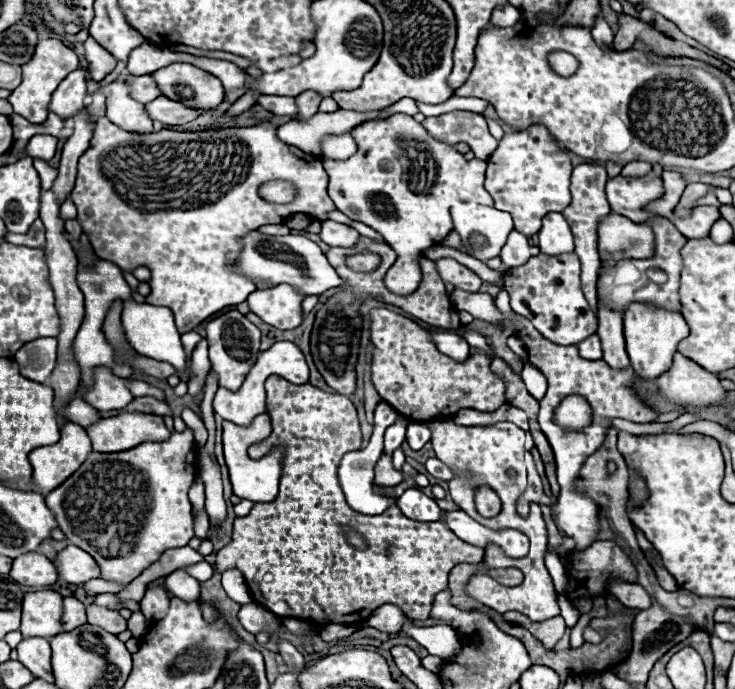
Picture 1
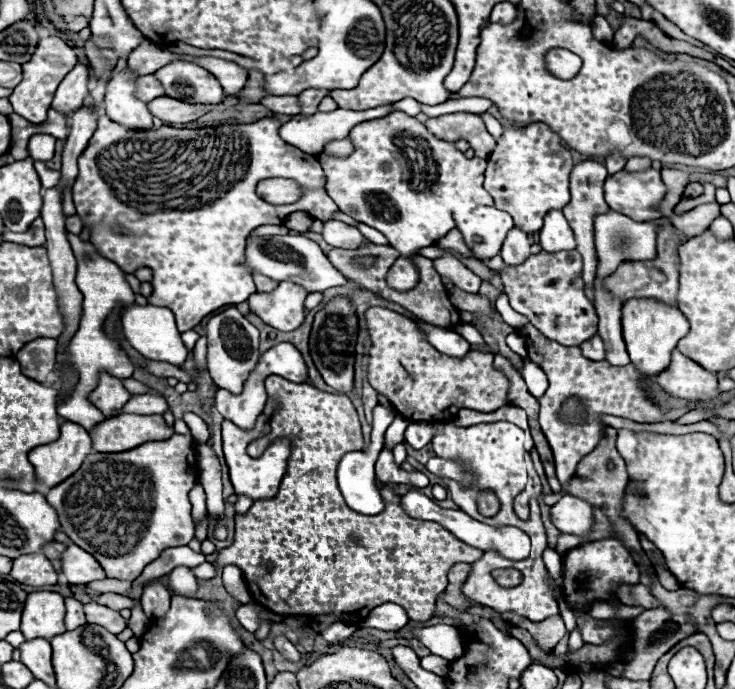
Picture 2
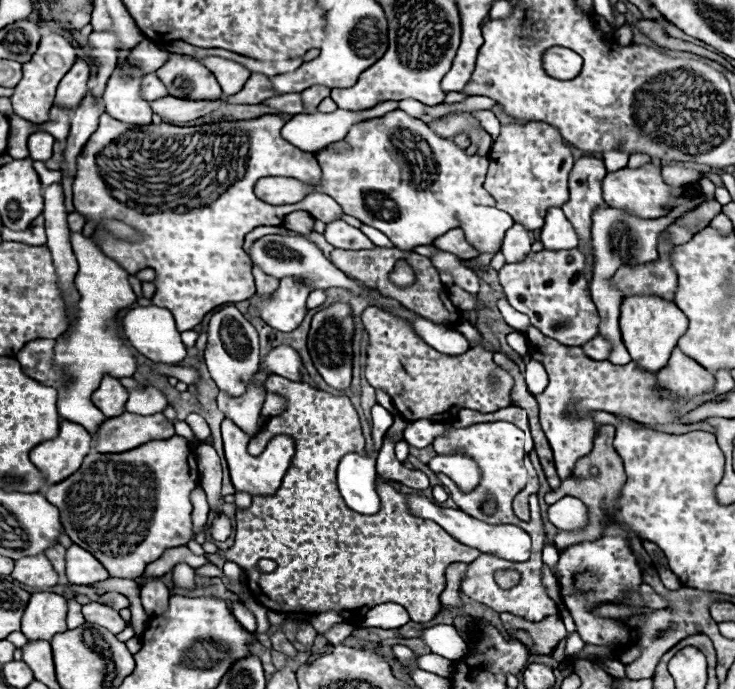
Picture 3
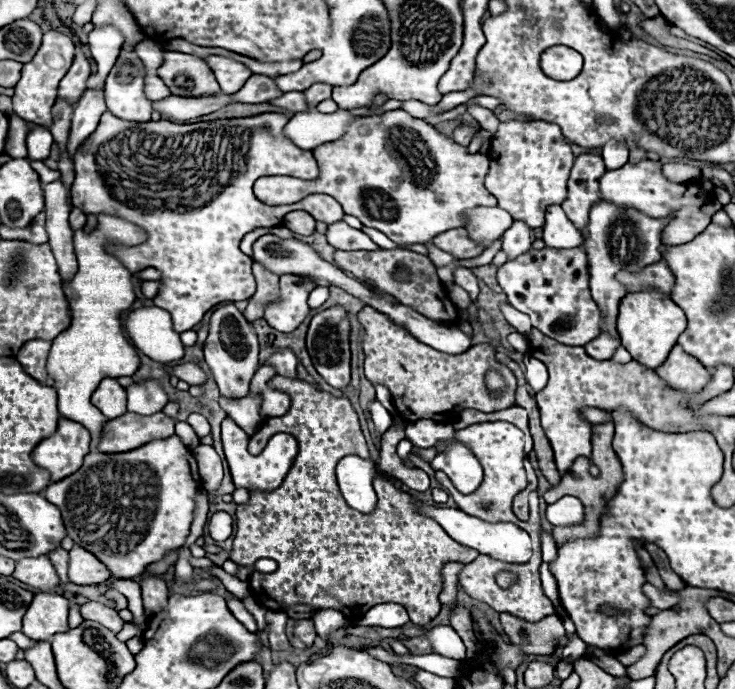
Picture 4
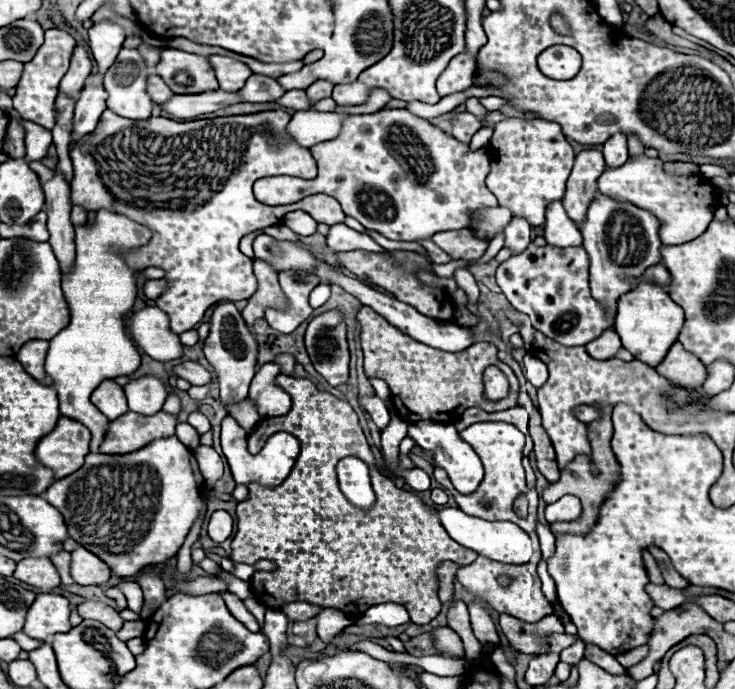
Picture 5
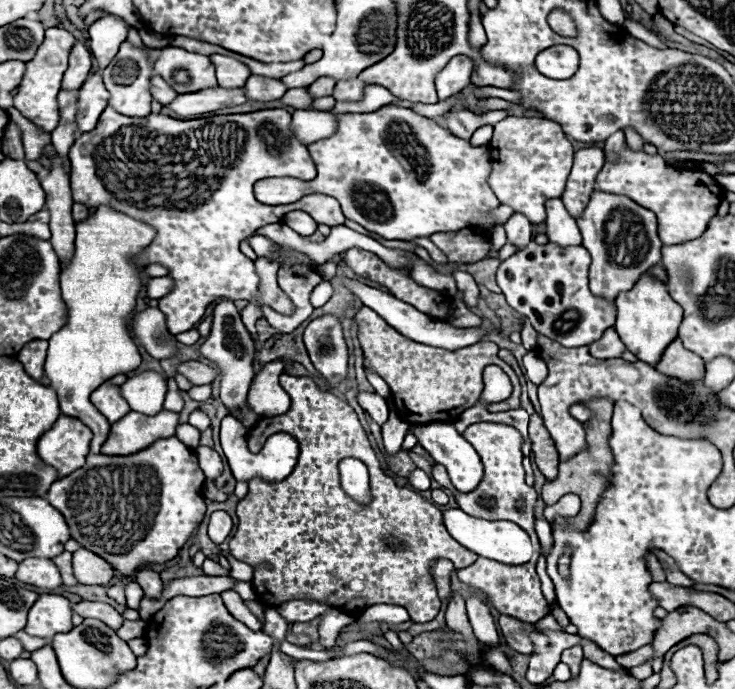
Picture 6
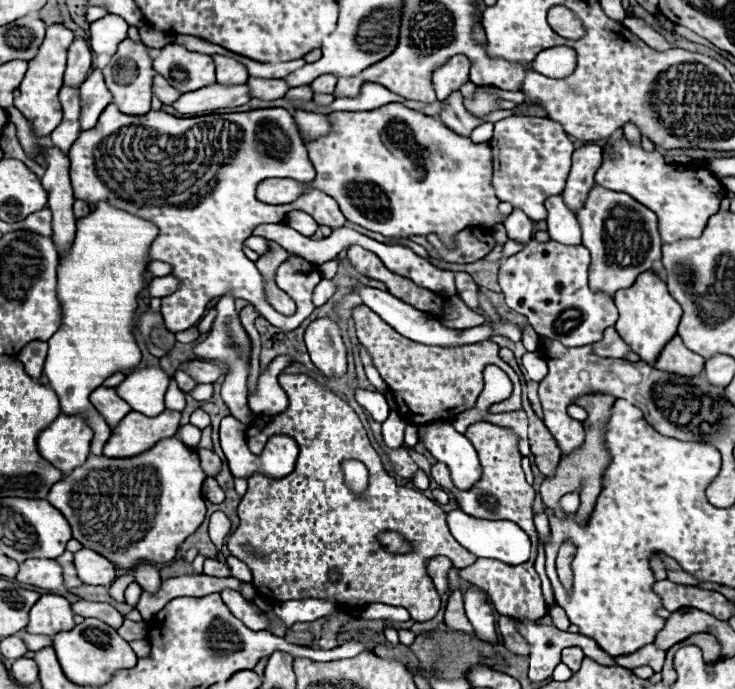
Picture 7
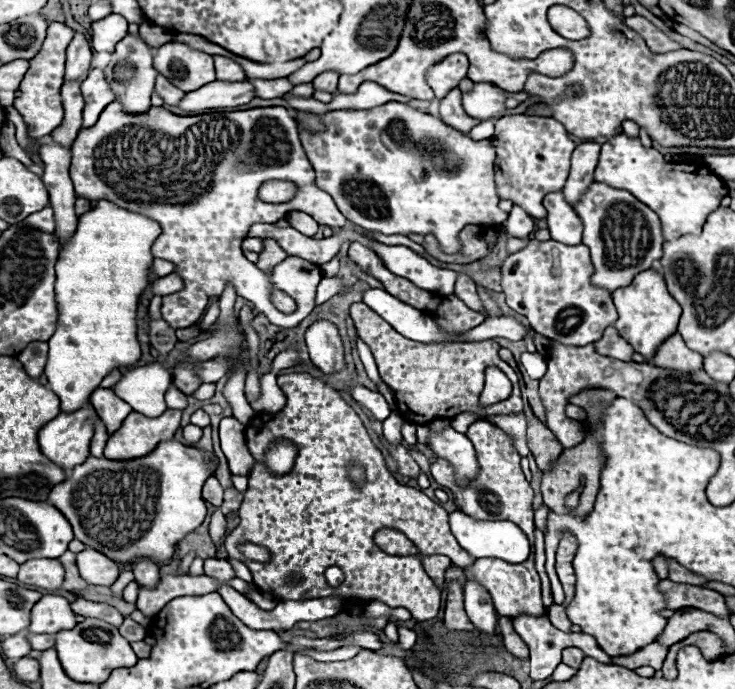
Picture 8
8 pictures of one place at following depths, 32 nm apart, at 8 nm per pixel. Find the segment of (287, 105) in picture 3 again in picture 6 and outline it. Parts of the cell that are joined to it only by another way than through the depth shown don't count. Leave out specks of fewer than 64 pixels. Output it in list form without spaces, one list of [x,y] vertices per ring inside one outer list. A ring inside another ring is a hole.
[[[290,88],[284,96],[282,102],[296,108],[296,110],[306,110],[312,104],[312,96],[308,96],[306,88]]]

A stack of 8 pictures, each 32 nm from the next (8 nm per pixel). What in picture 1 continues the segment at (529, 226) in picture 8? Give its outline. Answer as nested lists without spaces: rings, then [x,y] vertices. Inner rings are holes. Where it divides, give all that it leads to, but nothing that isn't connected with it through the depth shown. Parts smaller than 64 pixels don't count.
[[[512,232],[500,252],[500,258],[504,262],[506,268],[514,268],[514,266],[520,266],[524,264],[528,258],[530,258],[530,238],[520,234],[520,232]]]

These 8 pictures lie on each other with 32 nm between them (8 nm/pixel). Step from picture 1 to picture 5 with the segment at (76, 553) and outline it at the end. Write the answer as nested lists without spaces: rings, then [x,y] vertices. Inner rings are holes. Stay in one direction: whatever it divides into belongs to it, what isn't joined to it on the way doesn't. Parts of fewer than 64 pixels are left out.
[[[76,548],[72,552],[70,572],[74,582],[82,586],[106,584],[112,578],[112,570],[108,568],[108,564],[104,564],[104,560],[100,560],[98,556],[92,556],[92,552],[88,552],[86,548]]]

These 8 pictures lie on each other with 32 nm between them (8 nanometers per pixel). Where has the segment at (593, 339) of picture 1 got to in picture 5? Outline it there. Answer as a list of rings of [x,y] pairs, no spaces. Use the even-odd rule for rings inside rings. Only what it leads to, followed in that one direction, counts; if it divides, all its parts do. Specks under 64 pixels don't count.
[[[606,330],[598,340],[592,340],[586,350],[592,358],[598,358],[598,360],[608,360],[608,358],[614,358],[616,352],[620,352],[622,348],[622,342],[618,338],[618,334],[614,330]]]

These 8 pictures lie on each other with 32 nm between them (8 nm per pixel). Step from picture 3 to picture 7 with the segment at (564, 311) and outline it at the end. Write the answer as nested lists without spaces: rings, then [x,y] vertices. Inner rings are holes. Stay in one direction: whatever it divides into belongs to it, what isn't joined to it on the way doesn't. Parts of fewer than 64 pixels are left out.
[[[530,240],[524,250],[502,260],[498,282],[506,296],[506,304],[518,314],[524,314],[540,336],[558,340],[564,346],[586,346],[598,342],[604,330],[618,320],[612,298],[604,296],[604,292],[590,290],[588,274],[590,252],[582,244],[564,246],[554,240]]]

